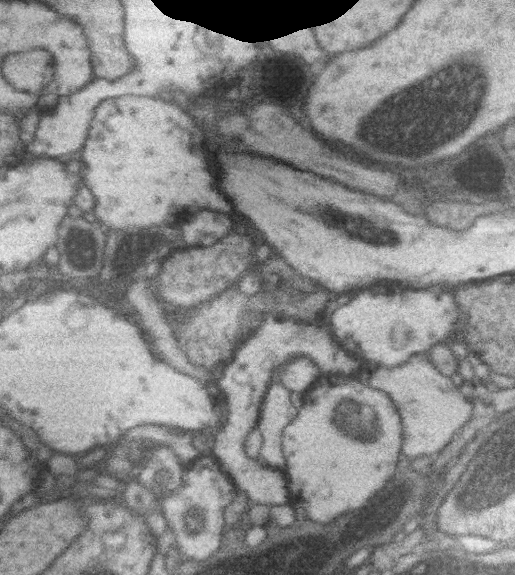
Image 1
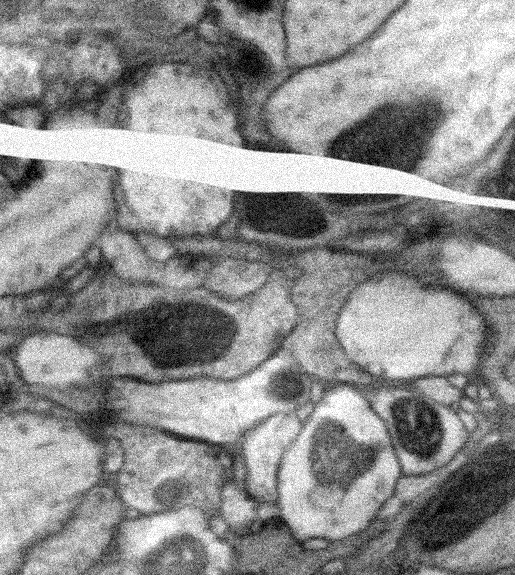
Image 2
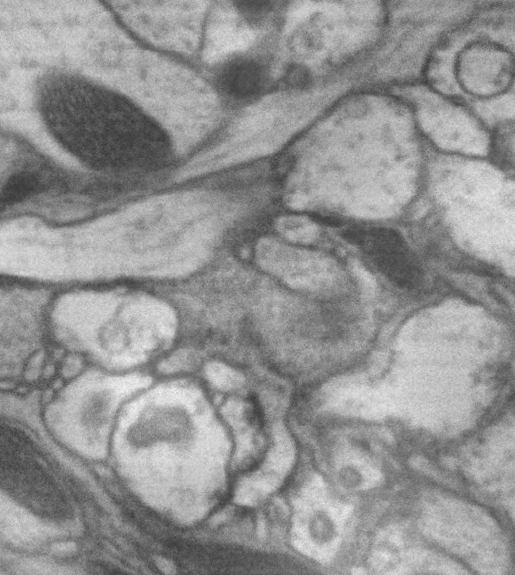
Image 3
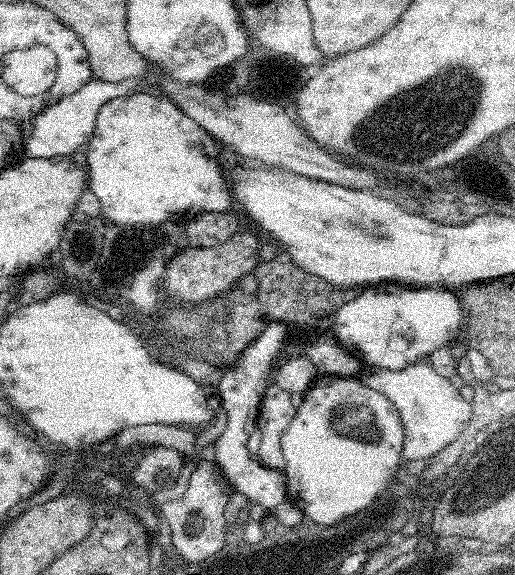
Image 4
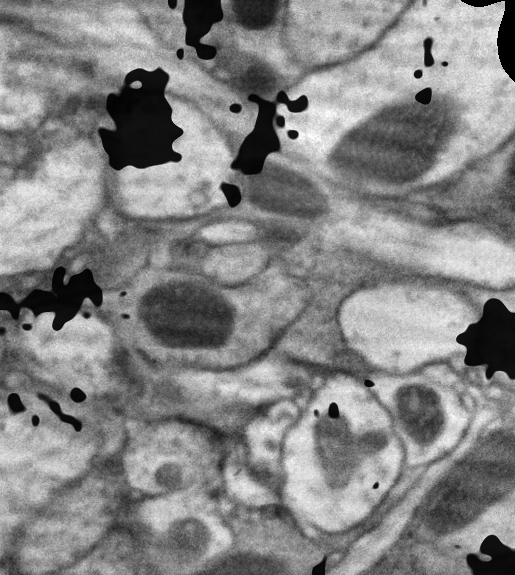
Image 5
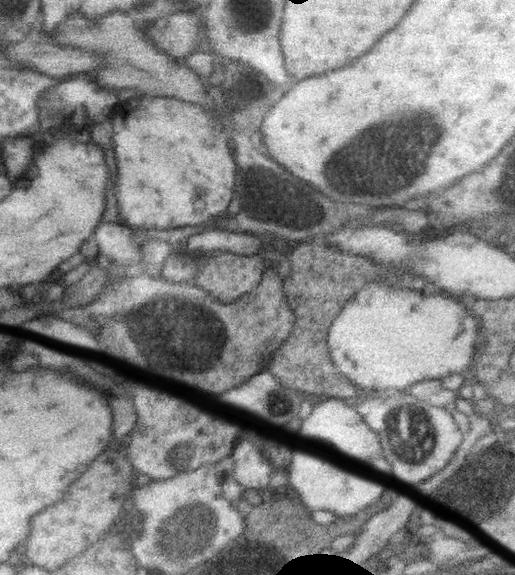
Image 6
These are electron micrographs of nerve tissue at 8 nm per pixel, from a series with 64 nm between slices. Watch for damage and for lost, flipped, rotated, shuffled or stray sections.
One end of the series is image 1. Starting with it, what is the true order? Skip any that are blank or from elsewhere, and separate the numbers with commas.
1, 4, 3, 5, 6, 2

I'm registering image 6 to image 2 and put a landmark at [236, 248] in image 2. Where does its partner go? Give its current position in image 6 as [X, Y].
[235, 240]

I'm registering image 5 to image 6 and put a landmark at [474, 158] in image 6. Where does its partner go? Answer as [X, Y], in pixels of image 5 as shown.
[476, 153]

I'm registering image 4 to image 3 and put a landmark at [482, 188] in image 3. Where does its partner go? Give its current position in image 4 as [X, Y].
[32, 188]

